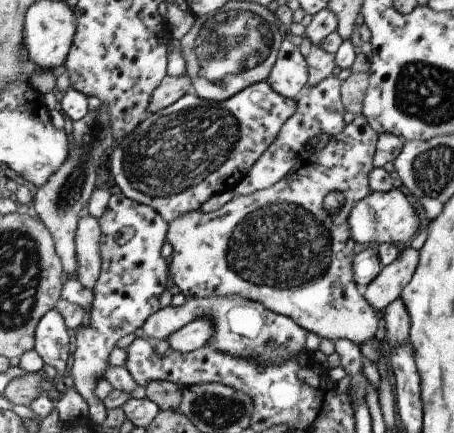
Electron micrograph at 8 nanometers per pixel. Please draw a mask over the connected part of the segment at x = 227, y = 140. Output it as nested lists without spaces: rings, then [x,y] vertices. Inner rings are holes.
[[[269,81],[251,85],[221,102],[202,97],[198,91],[187,93],[174,105],[149,114],[136,130],[120,139],[108,158],[109,171],[126,197],[153,207],[167,221],[174,221],[181,215],[201,210],[213,196],[240,186],[254,164],[278,139],[298,106],[298,101],[280,95]]]

